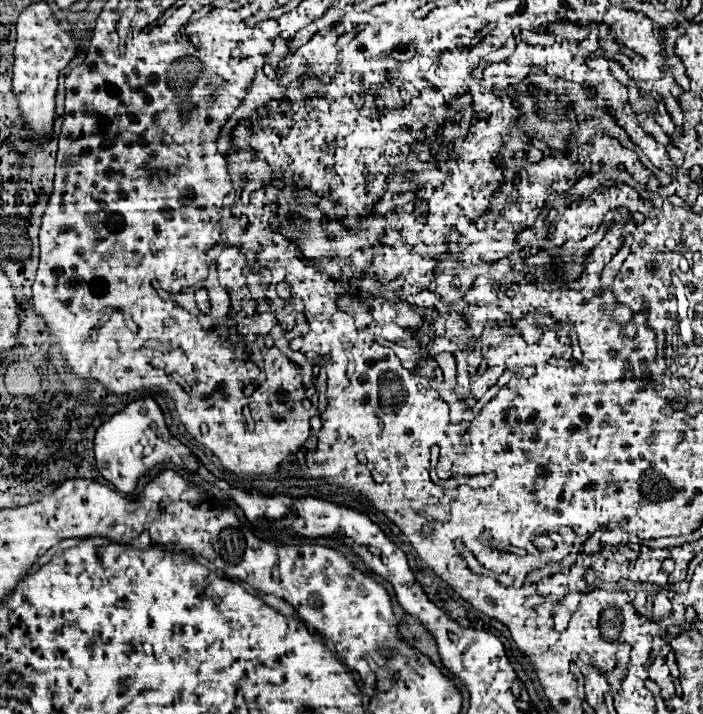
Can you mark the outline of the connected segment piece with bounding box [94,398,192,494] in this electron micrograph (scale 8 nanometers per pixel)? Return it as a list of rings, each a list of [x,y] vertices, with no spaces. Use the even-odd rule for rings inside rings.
[[[154,398],[130,402],[124,410],[116,412],[110,420],[106,420],[96,430],[94,452],[100,474],[124,494],[130,494],[138,478],[156,464],[172,464],[176,468],[186,468],[192,454],[190,448],[186,448],[170,434],[164,414]]]

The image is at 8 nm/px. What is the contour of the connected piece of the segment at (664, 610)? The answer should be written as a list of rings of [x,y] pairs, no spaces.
[[[661,592],[656,594],[653,599],[653,611],[656,611],[656,615],[666,616],[670,613],[672,604],[667,596]]]

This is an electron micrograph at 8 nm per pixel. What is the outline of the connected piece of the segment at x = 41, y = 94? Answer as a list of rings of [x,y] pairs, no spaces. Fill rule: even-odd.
[[[38,2],[28,6],[16,24],[18,40],[14,50],[14,80],[12,88],[20,102],[20,110],[24,114],[24,124],[38,136],[38,142],[44,144],[44,134],[53,129],[54,124],[54,94],[56,82],[62,68],[76,56],[76,38],[72,38],[62,24],[52,18],[46,2]]]

